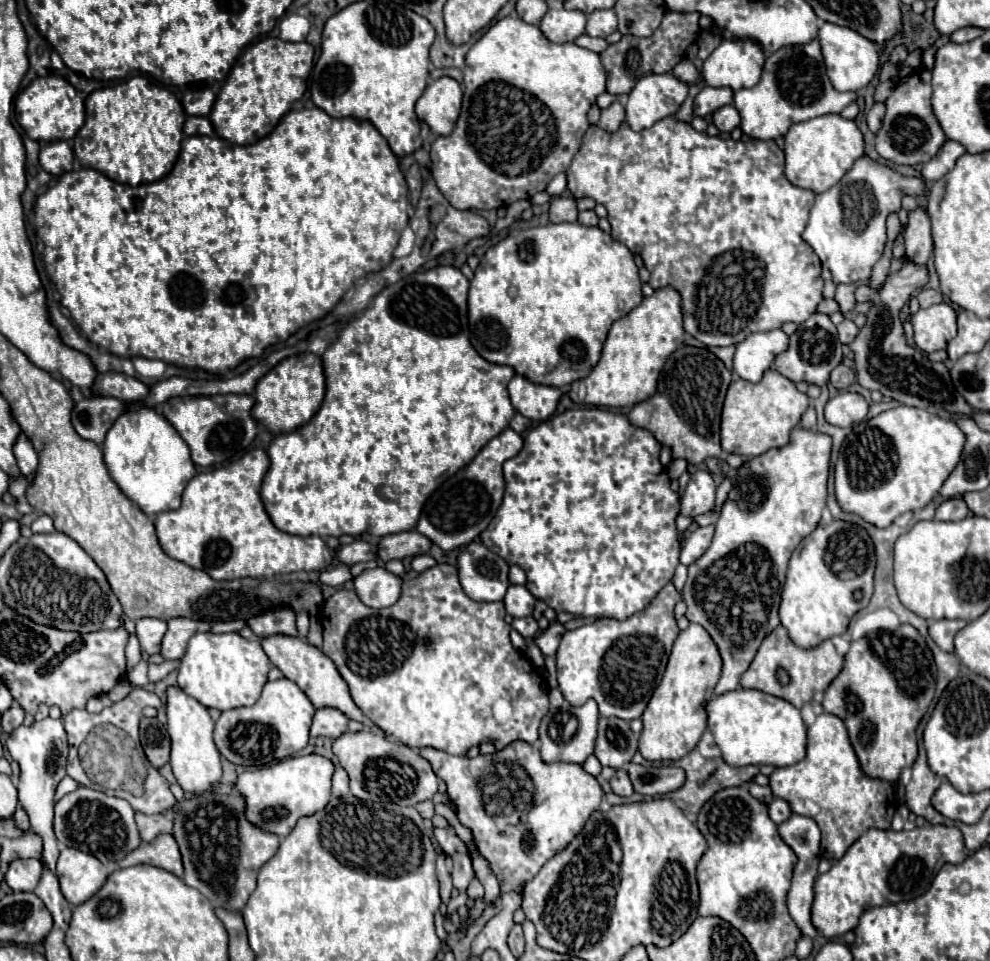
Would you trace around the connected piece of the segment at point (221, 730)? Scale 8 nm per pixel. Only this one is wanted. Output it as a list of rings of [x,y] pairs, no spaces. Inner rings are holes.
[[[288,678],[268,682],[260,700],[250,708],[234,708],[220,714],[214,740],[220,754],[242,766],[266,766],[284,760],[308,746],[308,732],[314,718],[314,706],[308,696]]]

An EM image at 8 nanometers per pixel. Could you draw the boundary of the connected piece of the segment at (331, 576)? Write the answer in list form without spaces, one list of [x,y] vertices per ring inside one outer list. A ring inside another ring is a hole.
[[[338,564],[332,570],[324,570],[319,577],[319,582],[329,586],[342,586],[348,580],[352,580],[352,574],[346,564]]]

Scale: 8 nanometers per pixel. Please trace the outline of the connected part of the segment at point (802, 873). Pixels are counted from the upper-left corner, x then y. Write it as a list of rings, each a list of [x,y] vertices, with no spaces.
[[[792,814],[790,820],[786,820],[784,824],[778,826],[782,840],[796,852],[798,862],[794,868],[794,878],[792,878],[792,888],[788,892],[788,912],[792,916],[792,920],[796,922],[796,926],[800,928],[800,932],[804,936],[814,938],[816,936],[816,928],[810,920],[810,908],[812,908],[812,900],[814,900],[814,882],[818,876],[818,865],[820,862],[820,828],[812,818],[806,816],[798,816]]]

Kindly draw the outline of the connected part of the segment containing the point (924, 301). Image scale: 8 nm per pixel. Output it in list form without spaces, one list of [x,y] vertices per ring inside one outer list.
[[[924,288],[924,290],[920,290],[920,294],[918,294],[918,300],[920,300],[920,308],[930,308],[930,306],[934,306],[934,304],[940,304],[940,302],[944,302],[942,294],[940,294],[940,292],[936,292],[936,290],[930,290],[930,288]]]

